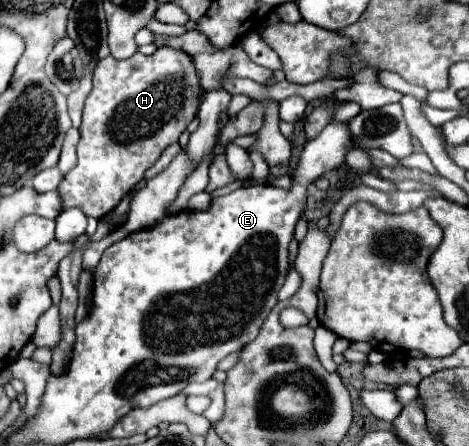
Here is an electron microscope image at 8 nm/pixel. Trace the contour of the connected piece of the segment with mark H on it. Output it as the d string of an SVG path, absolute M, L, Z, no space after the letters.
M159 48L151 56L135 52L127 60L115 60L113 56L99 60L93 72L93 90L85 100L83 122L79 128L81 132L81 140L77 146L79 162L69 174L65 174L65 178L59 184L63 208L79 206L87 216L93 216L97 220L109 214L121 202L121 198L143 180L145 170L159 160L161 152L169 144L175 144L179 140L181 132L195 118L197 106L199 106L199 76L193 68L191 58L181 50Z

